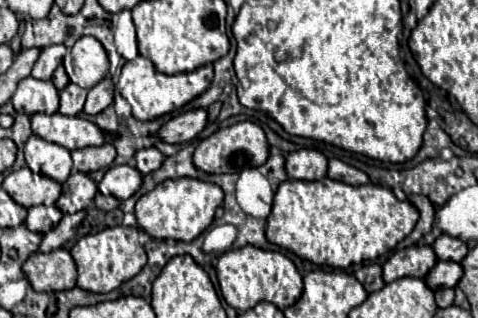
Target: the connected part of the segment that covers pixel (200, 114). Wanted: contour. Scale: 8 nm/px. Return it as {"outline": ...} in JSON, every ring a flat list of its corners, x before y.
{"outline":[[199,107,167,121,157,133,157,137,167,143,185,143,195,139,205,129,205,125,207,125,207,109]]}

